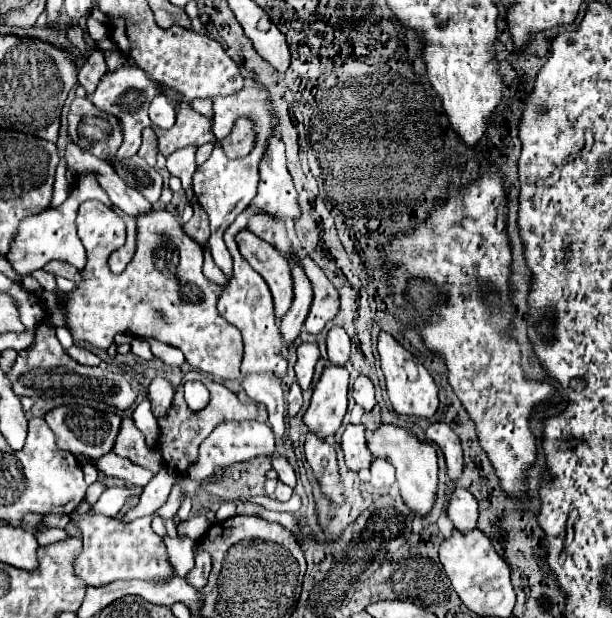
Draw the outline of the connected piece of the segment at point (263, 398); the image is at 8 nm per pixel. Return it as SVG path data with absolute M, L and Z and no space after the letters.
M246 375L242 387L250 399L266 405L266 411L270 415L268 423L274 431L276 443L280 443L286 433L286 423L284 423L286 405L284 405L284 391L280 379L274 379L274 375Z

